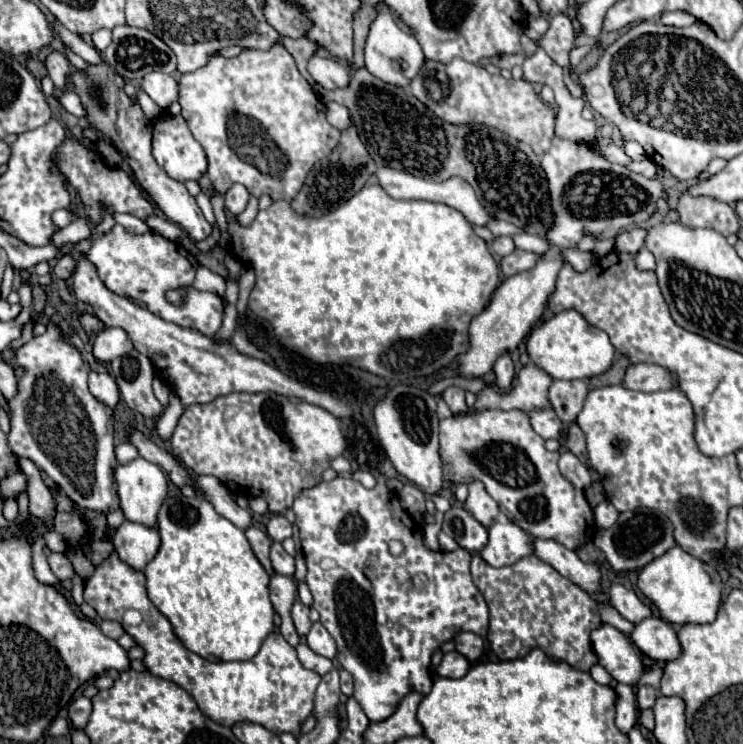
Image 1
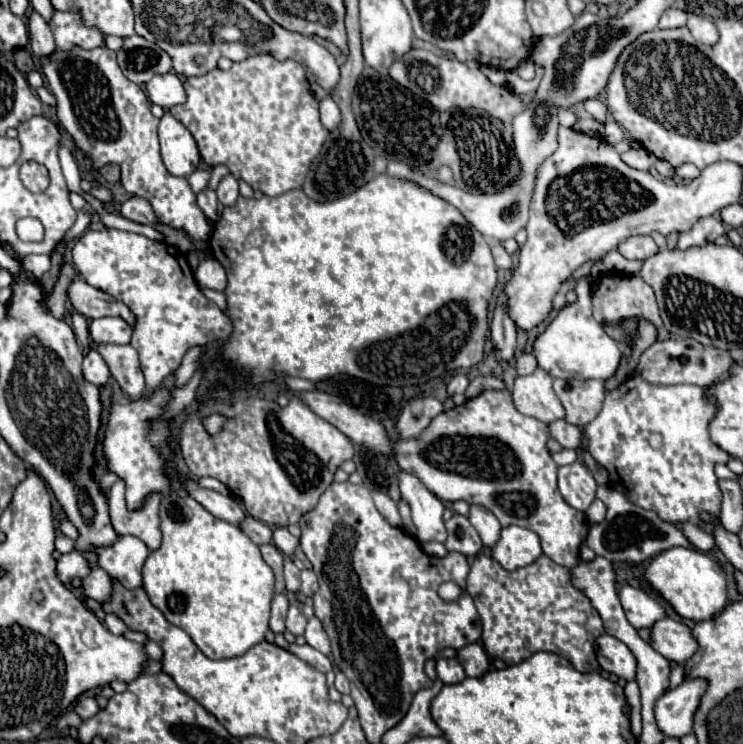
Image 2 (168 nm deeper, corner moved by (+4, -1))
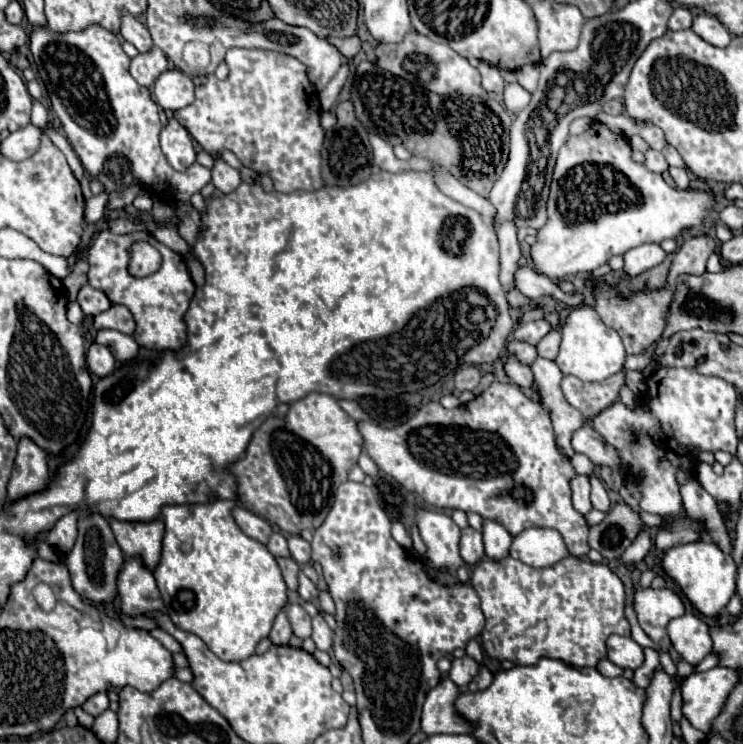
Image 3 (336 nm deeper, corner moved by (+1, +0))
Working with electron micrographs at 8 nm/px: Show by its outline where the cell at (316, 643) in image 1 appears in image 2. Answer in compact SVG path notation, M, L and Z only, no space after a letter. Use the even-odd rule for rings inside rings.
M317 617L309 619L307 629L305 629L305 639L307 639L307 643L309 643L311 647L315 647L317 651L321 651L321 653L325 653L325 655L331 653L329 637L327 637L327 633L325 633L325 629L323 629L323 625L321 625L321 621L319 621Z

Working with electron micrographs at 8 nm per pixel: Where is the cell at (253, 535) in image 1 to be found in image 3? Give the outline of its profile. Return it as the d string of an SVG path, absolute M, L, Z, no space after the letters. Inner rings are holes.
M276 558L276 562L278 562L280 570L282 570L282 576L284 576L284 582L286 582L288 590L296 590L296 586L298 586L296 576L298 576L300 566L292 558Z

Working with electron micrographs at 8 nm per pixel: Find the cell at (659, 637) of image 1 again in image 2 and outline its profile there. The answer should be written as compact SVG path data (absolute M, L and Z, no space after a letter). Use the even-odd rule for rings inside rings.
M669 617L653 625L651 639L653 649L675 663L685 663L697 651L697 641L691 635L691 627L683 621L675 621Z

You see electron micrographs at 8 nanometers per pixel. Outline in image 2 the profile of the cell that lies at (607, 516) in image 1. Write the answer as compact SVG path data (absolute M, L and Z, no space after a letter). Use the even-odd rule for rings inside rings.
M595 499L595 501L591 503L591 507L585 511L585 515L587 515L589 523L599 523L599 521L603 521L605 513L607 513L607 507L603 505L603 501L601 501L601 499Z

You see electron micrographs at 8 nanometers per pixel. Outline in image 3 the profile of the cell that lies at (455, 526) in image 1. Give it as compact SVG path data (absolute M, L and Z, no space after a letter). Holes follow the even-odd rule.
M462 528L462 538L460 538L460 556L466 564L476 564L478 560L484 558L484 544L482 544L482 534L474 528Z

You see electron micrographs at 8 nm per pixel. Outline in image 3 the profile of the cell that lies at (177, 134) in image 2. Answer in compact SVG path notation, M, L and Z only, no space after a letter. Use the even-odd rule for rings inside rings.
M168 118L166 126L160 132L160 144L166 160L170 166L178 172L184 172L196 162L196 150L190 134L186 132L184 126L180 126L178 120Z

